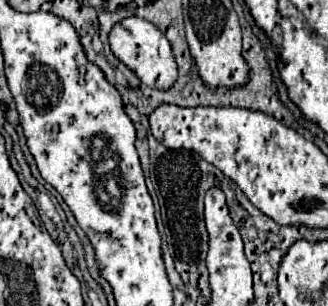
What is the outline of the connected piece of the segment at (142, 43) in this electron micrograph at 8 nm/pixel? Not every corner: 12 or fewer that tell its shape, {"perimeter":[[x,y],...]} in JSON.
{"perimeter":[[130,16],[108,34],[112,54],[144,84],[168,88],[176,62],[166,36]]}

